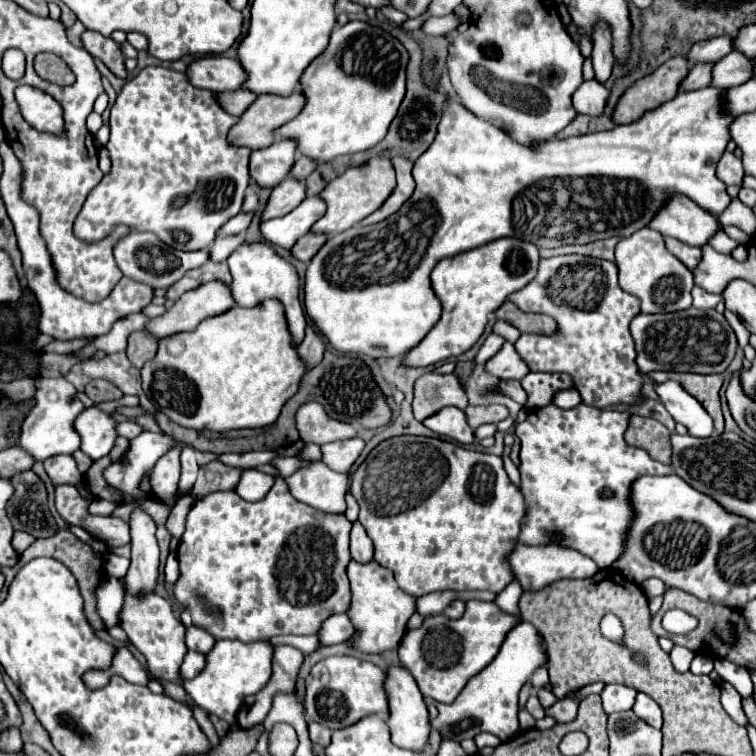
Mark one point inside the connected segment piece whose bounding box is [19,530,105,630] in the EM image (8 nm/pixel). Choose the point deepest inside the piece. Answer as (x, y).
(88, 567)

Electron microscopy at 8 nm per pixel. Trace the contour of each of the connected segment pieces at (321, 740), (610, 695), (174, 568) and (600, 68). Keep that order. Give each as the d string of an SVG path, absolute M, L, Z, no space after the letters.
M311 722L309 724L309 736L311 736L311 742L321 744L321 746L327 746L331 742L331 730L329 728L323 728L317 722Z
M607 684L601 692L603 710L607 714L631 710L633 704L635 704L635 696L637 696L635 688L629 688L629 686L623 686L623 684Z
M171 552L169 558L167 558L167 564L165 564L165 584L171 586L175 584L175 580L179 578L179 566L177 566L177 554Z
M599 24L599 28L595 28L595 38L593 38L593 70L595 70L595 80L599 80L601 84L605 84L611 76L611 68L613 68L613 56L611 56L611 32L607 26Z

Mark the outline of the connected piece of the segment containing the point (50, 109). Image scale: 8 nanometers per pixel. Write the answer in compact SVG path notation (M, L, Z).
M19 86L15 90L19 108L29 126L39 132L61 132L63 130L63 108L53 96L31 86Z

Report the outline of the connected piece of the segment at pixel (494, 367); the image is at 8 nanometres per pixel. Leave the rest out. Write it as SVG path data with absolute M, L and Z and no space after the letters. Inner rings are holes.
M505 342L501 352L497 352L487 364L485 364L487 372L491 372L493 376L501 378L501 380L507 380L507 378L515 378L515 380L521 380L529 368L527 364L523 362L523 358L515 352L515 346Z

